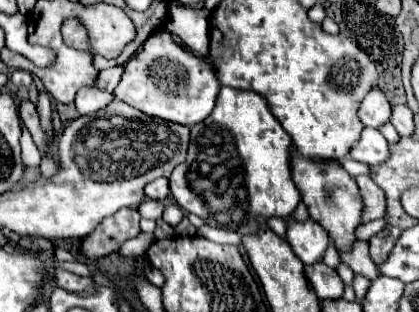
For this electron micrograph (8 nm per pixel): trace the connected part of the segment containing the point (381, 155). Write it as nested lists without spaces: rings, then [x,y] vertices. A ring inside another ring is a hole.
[[[365,127],[359,141],[351,147],[349,157],[367,165],[379,165],[387,159],[387,139],[379,133],[379,129]]]

